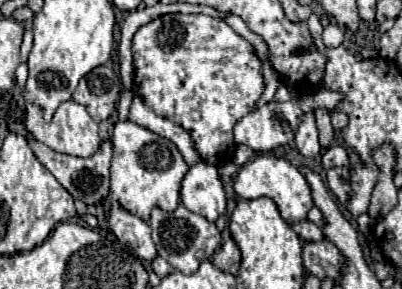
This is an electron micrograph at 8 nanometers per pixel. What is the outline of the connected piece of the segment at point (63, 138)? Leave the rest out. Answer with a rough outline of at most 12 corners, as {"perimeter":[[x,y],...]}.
{"perimeter":[[74,100],[50,124],[26,104],[26,130],[62,154],[88,158],[100,148],[98,124]]}

